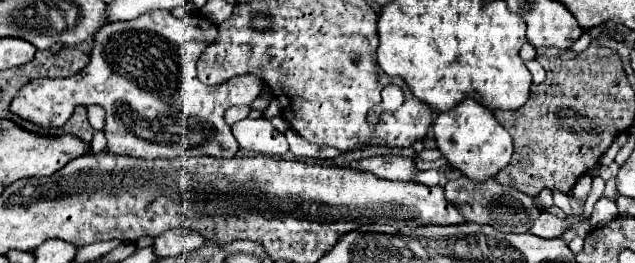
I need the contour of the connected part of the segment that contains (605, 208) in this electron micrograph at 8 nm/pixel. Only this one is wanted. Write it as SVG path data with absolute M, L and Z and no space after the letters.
M599 198L593 208L593 214L589 218L591 228L605 226L605 222L609 222L613 218L617 218L617 204L611 198Z

